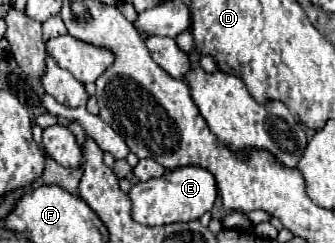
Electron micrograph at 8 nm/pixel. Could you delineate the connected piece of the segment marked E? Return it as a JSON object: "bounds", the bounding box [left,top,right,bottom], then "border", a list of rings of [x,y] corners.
{"bounds":[129,167,217,225],"border":[[[179,167],[173,169],[167,177],[149,179],[145,183],[133,185],[129,191],[133,201],[133,219],[141,225],[167,225],[167,223],[181,223],[181,221],[195,221],[205,211],[211,211],[217,199],[217,181],[215,177],[203,167]]]}

